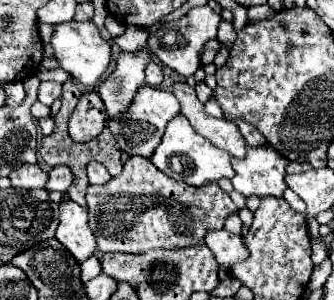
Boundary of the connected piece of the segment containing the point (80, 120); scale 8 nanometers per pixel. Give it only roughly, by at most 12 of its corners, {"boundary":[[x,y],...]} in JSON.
{"boundary":[[95,91],[85,93],[69,119],[71,139],[91,141],[105,129]]}

